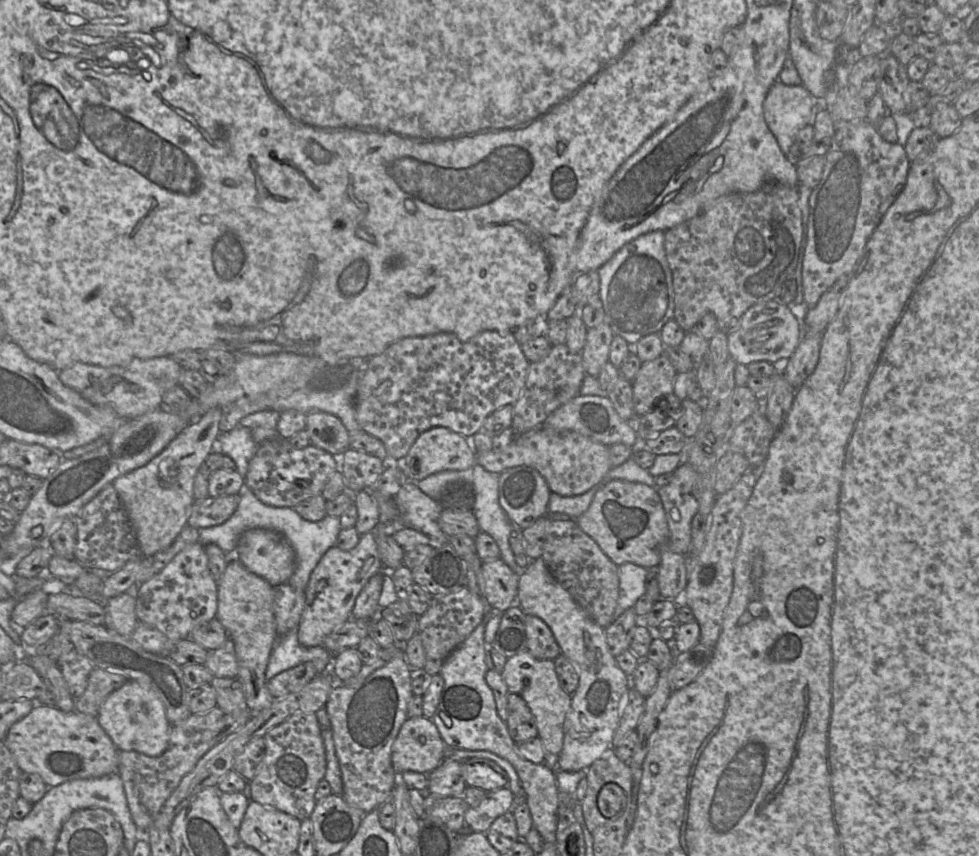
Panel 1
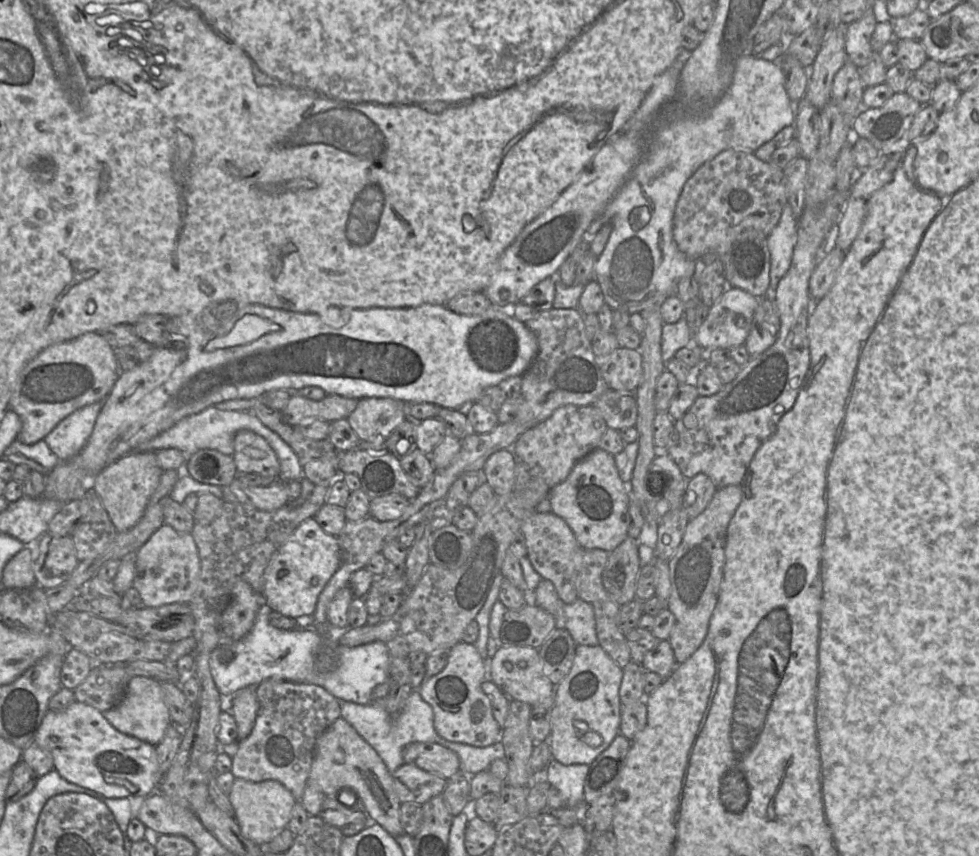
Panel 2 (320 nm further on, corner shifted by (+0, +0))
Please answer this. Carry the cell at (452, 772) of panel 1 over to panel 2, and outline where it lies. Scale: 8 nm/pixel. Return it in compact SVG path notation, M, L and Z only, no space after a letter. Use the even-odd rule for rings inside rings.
M403 764L392 773L395 792L401 803L423 805L443 793L447 780L412 764Z

